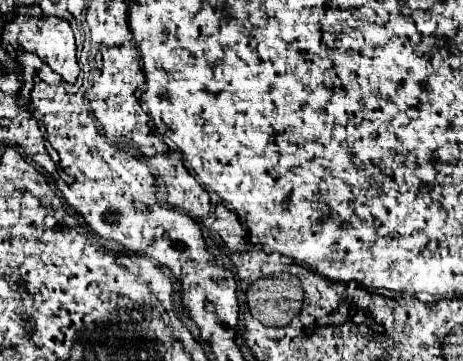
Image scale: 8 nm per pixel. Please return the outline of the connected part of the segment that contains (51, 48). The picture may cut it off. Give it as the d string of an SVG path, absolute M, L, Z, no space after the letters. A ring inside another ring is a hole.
M67 21L67 31L57 33L53 31L53 35L47 33L31 33L31 35L1 35L1 47L7 53L9 61L13 65L17 65L17 57L19 51L29 51L35 53L43 63L47 63L55 73L59 73L63 77L63 81L67 83L75 83L77 75L79 75L79 65L77 65L77 57L75 57L75 37L73 37L73 29Z

